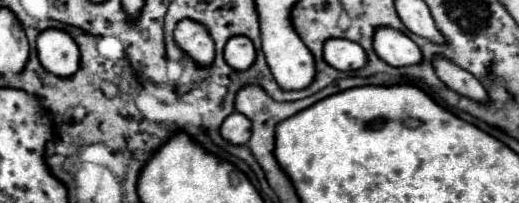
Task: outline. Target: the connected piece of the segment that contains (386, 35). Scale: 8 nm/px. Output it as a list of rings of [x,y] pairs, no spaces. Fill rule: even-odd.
[[[387,26],[375,32],[373,46],[379,58],[383,58],[387,64],[397,66],[397,68],[415,66],[423,60],[419,46],[409,36],[405,36],[399,30],[391,30]]]

